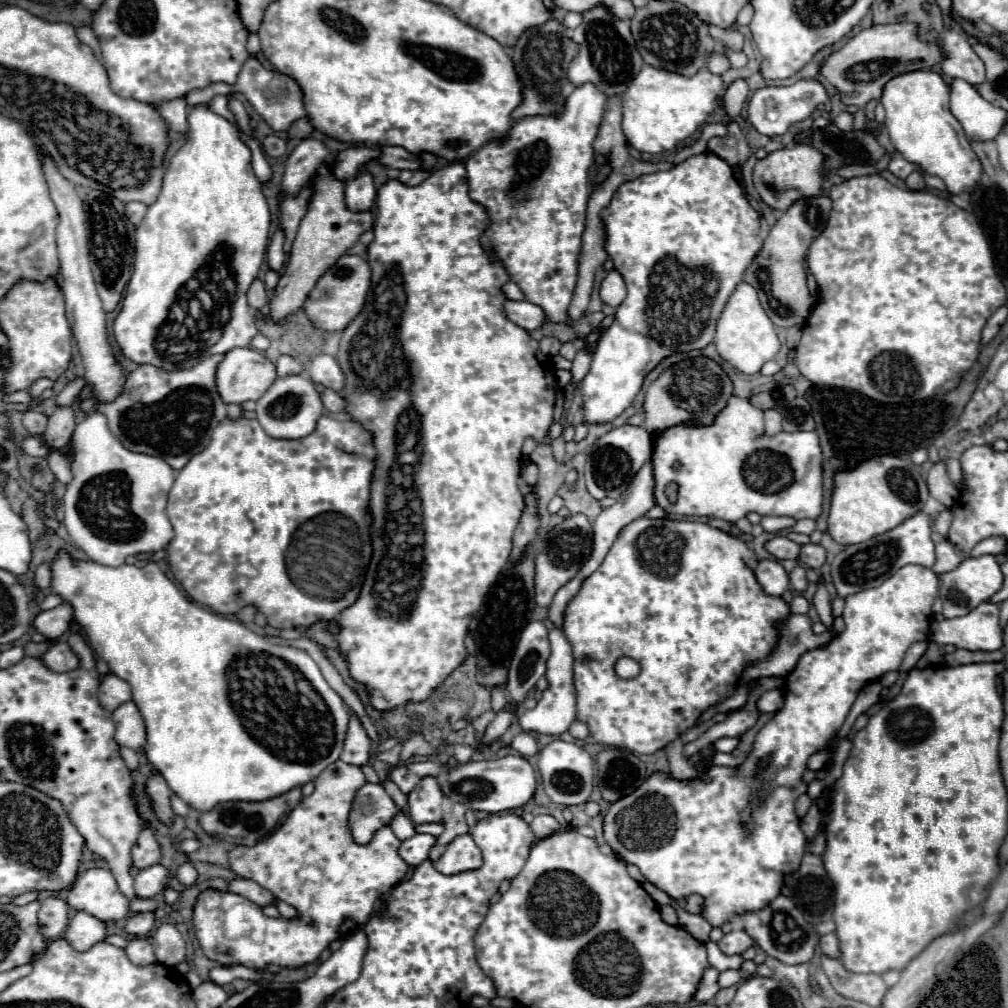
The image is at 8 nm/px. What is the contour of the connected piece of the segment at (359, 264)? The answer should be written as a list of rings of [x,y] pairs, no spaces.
[[[343,255],[333,267],[325,271],[323,277],[319,277],[317,285],[313,287],[311,295],[305,301],[305,315],[309,321],[323,331],[343,331],[351,319],[361,311],[367,291],[371,285],[371,269],[369,263],[357,255]]]

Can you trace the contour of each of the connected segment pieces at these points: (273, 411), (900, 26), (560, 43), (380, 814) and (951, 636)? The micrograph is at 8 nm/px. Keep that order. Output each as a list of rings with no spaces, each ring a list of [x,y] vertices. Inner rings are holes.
[[[291,375],[277,379],[267,393],[257,401],[257,421],[267,435],[277,439],[301,439],[315,429],[317,419],[323,415],[323,403],[307,375]]]
[[[897,23],[897,25],[873,25],[863,29],[859,35],[851,37],[843,43],[835,53],[831,53],[819,69],[819,75],[829,81],[837,93],[841,95],[841,103],[863,107],[871,99],[879,99],[883,83],[887,79],[915,69],[931,69],[941,63],[943,53],[937,43],[921,43],[917,39],[917,31],[913,23]]]
[[[551,17],[543,25],[527,29],[509,51],[515,73],[523,85],[523,101],[511,113],[511,117],[521,119],[537,115],[559,115],[565,107],[565,99],[575,89],[575,85],[567,77],[567,69],[577,53],[579,53],[579,43],[567,37],[567,27],[555,17]]]
[[[365,783],[353,797],[349,811],[349,829],[357,845],[367,845],[375,833],[391,825],[391,819],[397,815],[393,799],[387,795],[381,783]]]
[[[985,601],[963,617],[933,621],[929,639],[937,645],[955,645],[971,651],[1001,649],[1003,631],[999,625],[999,605]]]

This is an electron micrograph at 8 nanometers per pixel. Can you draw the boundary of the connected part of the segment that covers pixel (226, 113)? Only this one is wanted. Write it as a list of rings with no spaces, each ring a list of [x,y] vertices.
[[[215,95],[207,105],[209,105],[209,109],[211,109],[213,113],[219,113],[219,115],[221,115],[221,117],[225,117],[229,123],[237,125],[235,115],[227,109],[227,97],[225,97],[225,95]]]

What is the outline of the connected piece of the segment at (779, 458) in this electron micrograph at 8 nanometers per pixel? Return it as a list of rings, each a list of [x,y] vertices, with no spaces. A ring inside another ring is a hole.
[[[731,397],[727,401],[727,405],[715,415],[711,425],[697,425],[693,421],[689,423],[681,423],[681,425],[673,425],[661,433],[655,435],[655,443],[653,443],[653,475],[655,475],[655,503],[659,507],[665,509],[665,513],[669,515],[685,515],[685,517],[719,517],[725,521],[735,523],[737,519],[745,517],[747,513],[755,511],[759,515],[787,515],[793,519],[817,519],[821,513],[821,503],[823,503],[823,487],[821,487],[821,447],[819,447],[819,437],[815,431],[797,431],[797,433],[777,433],[773,437],[763,435],[763,411],[755,409],[747,399],[739,399],[739,397]],[[675,483],[677,485],[677,499],[675,503],[669,501],[667,497],[667,485]]]

